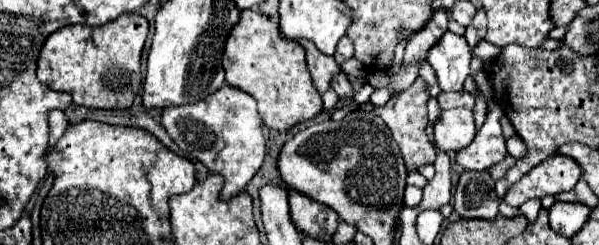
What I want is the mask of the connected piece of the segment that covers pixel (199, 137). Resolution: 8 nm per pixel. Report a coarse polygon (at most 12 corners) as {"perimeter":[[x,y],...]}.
{"perimeter":[[223,85],[163,111],[171,139],[243,193],[265,157],[251,95]]}

